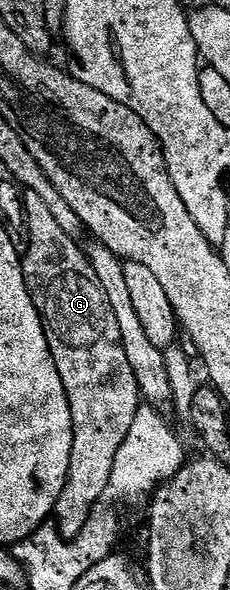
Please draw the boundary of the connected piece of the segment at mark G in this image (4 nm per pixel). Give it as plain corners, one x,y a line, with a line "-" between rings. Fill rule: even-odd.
27,191
24,203
26,236
30,242
30,248
22,256
24,278
28,294
32,294
32,302
42,315
48,346
52,350
56,370
60,370
64,394
68,394
68,406
72,410
74,427
68,478
64,482
64,490
56,502
52,516
58,532
67,540
74,540
80,534
80,530
84,530
96,502
100,502
108,486
108,478
112,478
116,454
120,451
120,446
124,446
124,438
128,438
132,422
136,422
136,414
140,407
140,389
136,382
136,374
132,374
132,366
128,366
128,354
124,354
120,322
116,322
116,310
112,310
108,294
100,287
100,278
96,278
96,270
92,270
89,255
78,245
79,241
75,237
64,234
64,230
56,223
56,217
50,213
40,194

